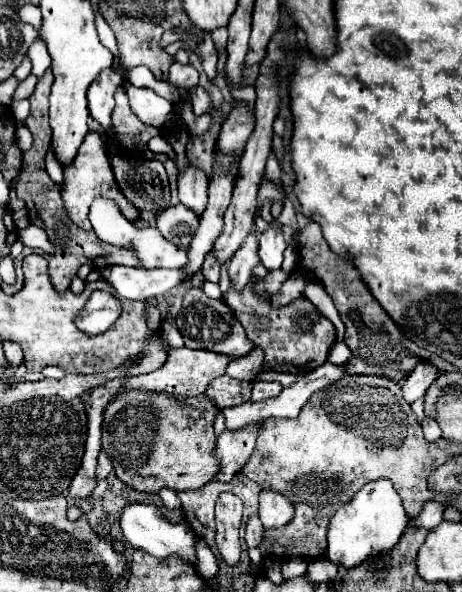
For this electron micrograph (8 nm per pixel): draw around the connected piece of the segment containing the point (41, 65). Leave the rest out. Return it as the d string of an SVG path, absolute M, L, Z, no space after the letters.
M40 35L30 43L28 57L30 57L30 63L32 63L32 75L42 77L44 71L50 67L50 55L48 55L48 49L46 49L46 41Z

